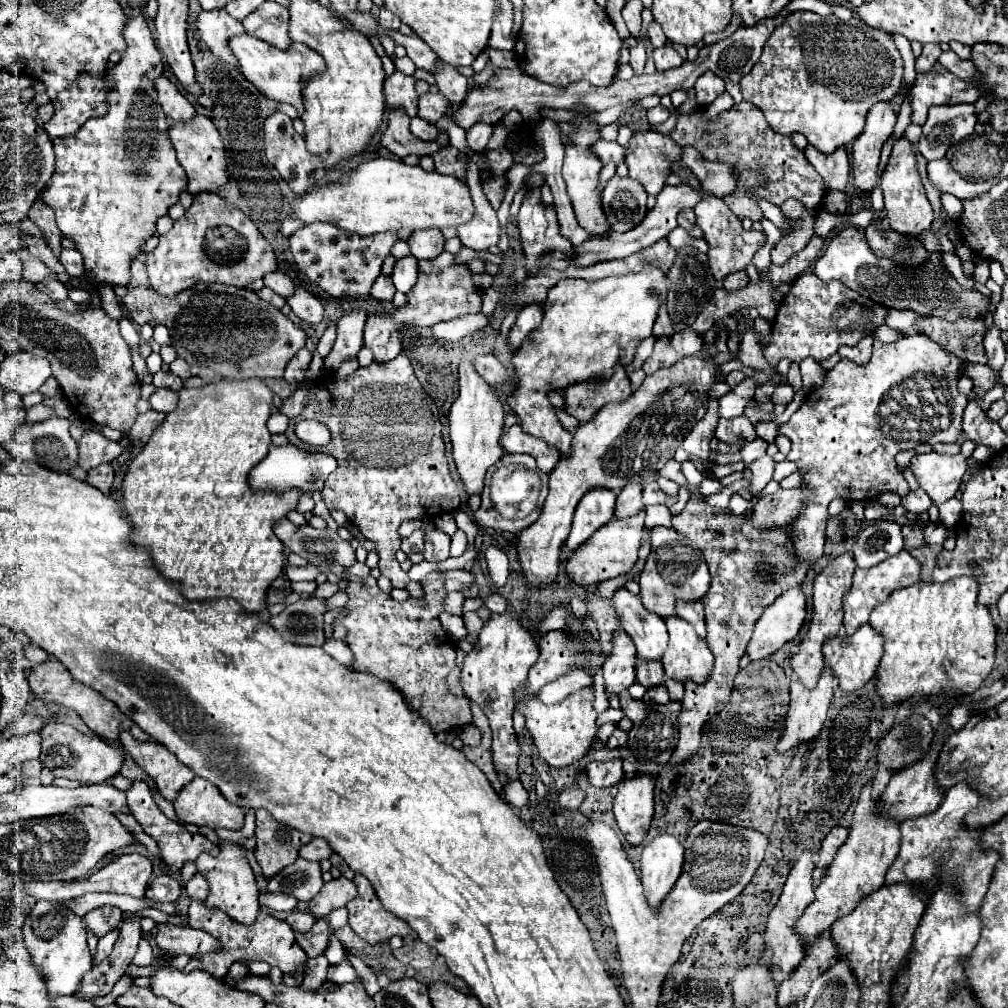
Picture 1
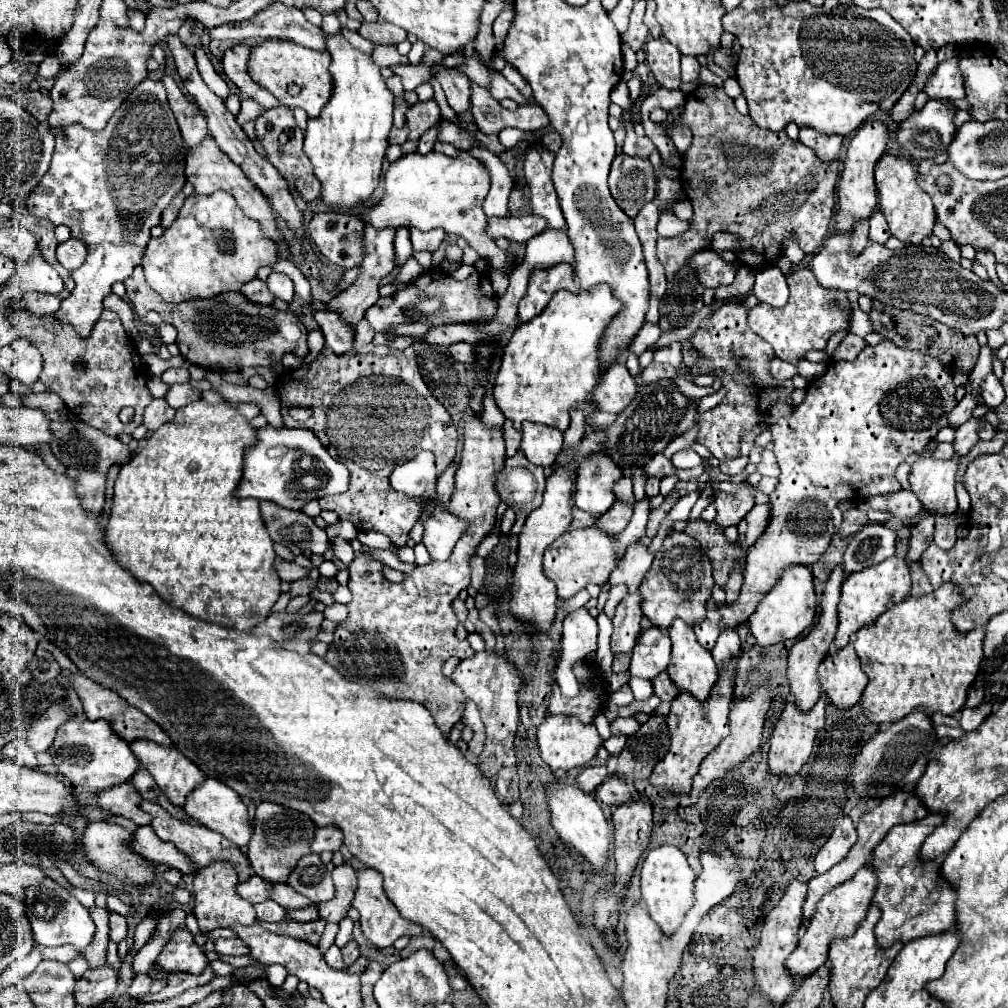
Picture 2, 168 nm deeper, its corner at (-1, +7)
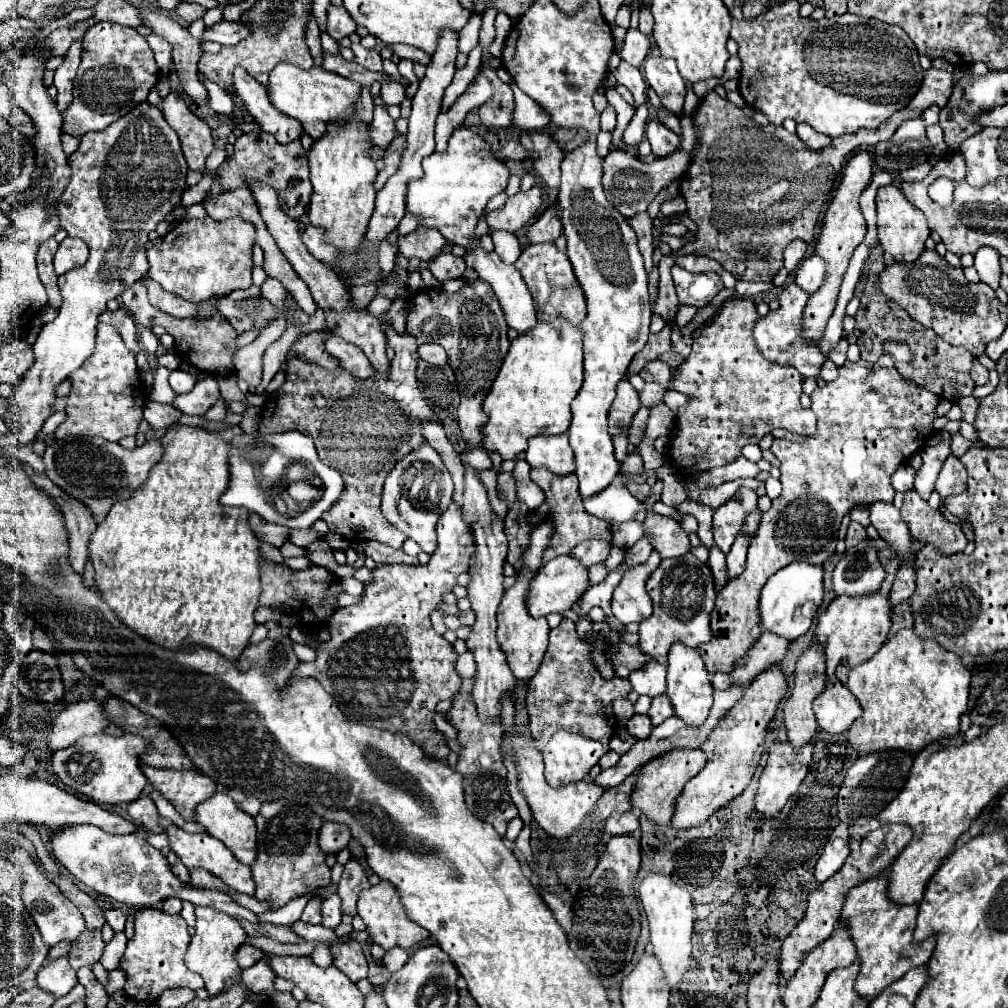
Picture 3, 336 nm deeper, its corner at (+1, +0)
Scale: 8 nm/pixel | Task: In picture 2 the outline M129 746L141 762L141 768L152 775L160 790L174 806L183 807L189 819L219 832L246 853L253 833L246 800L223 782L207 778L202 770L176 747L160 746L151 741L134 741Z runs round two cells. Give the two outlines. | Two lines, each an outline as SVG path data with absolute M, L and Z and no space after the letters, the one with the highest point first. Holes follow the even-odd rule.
M134 741L129 746L141 762L141 768L152 775L160 790L174 806L183 807L188 794L195 791L206 780L207 776L202 770L192 760L181 754L176 747L160 746L151 741Z
M207 778L204 783L192 791L186 797L183 810L186 811L189 819L193 819L195 823L200 823L210 830L219 832L224 838L236 844L244 853L246 853L249 842L253 833L253 825L247 812L246 800L239 796L234 790L229 789L223 782Z

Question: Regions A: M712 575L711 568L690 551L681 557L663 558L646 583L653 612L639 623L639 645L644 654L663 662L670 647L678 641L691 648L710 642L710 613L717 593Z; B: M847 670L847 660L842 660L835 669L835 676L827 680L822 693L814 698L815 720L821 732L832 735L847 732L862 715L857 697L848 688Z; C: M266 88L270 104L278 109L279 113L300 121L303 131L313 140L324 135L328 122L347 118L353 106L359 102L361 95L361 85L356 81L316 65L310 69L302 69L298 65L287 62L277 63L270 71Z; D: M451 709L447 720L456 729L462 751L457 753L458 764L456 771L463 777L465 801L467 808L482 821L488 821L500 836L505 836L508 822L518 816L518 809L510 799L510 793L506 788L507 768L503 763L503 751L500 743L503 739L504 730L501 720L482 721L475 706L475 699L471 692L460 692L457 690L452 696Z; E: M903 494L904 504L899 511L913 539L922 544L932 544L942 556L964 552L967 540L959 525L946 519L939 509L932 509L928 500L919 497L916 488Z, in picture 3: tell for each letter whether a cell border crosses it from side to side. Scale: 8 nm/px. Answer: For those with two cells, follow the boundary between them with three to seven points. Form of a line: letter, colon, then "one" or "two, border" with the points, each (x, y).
A: one
B: one
C: one
D: one
E: one

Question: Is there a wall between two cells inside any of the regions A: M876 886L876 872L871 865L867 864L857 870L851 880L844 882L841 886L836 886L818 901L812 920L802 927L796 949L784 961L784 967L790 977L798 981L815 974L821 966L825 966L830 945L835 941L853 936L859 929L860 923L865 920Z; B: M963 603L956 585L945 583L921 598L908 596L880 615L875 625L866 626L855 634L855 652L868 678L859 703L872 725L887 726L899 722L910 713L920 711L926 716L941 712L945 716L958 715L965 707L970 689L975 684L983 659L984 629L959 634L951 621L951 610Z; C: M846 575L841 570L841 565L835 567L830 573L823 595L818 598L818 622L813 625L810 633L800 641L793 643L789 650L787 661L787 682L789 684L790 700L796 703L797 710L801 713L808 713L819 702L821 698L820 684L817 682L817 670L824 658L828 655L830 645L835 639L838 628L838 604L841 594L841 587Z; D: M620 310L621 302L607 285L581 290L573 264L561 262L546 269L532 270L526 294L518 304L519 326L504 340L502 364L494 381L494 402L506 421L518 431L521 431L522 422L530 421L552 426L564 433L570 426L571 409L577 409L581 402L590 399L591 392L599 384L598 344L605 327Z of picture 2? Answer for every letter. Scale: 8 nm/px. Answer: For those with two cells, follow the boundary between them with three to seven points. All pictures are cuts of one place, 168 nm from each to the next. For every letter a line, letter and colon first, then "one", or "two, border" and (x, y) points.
A: one
B: one
C: one
D: two, border (581, 290), (574, 293), (568, 289), (560, 289), (538, 315), (520, 322)

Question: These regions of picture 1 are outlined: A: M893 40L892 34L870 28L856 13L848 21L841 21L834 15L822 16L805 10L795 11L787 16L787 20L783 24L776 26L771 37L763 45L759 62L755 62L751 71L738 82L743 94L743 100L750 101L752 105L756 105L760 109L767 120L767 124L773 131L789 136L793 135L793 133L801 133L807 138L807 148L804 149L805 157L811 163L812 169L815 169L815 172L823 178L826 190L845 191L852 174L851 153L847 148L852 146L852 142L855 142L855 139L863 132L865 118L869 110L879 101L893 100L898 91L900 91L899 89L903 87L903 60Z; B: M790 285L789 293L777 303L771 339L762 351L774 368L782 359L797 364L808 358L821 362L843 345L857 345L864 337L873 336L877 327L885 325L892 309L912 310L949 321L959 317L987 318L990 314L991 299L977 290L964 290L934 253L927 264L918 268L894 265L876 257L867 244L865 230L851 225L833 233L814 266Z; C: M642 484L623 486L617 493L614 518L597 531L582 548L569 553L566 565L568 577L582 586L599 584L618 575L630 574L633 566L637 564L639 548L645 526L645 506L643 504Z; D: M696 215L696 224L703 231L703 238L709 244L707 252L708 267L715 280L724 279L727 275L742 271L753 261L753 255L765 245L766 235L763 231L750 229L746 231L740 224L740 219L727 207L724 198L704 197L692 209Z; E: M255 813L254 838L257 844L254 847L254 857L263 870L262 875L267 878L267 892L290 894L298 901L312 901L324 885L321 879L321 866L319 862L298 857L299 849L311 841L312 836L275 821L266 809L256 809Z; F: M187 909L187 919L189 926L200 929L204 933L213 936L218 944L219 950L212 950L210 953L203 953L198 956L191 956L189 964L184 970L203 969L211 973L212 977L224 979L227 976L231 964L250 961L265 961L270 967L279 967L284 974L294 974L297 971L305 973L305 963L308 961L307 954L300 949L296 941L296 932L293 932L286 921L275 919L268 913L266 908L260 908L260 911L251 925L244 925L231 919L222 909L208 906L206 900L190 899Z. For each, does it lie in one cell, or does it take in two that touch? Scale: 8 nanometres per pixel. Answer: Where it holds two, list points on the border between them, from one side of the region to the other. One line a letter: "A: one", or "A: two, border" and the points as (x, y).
A: two, border (808, 144), (826, 153), (832, 152), (836, 148), (846, 148)
B: two, border (811, 269), (823, 280), (836, 279), (842, 281), (864, 296), (892, 308)
C: two, border (644, 508), (630, 516), (615, 517)
D: one
E: two, border (298, 858), (282, 868), (267, 878)
F: one

